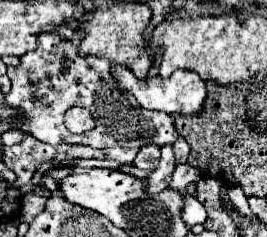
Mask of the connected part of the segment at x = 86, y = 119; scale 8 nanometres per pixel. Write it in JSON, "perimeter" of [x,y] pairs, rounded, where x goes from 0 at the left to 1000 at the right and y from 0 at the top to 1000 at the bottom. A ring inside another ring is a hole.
{"perimeter":[[[277,451],[247,468],[247,511],[270,511],[270,553],[330,553],[352,536],[352,494],[337,468]]]}

